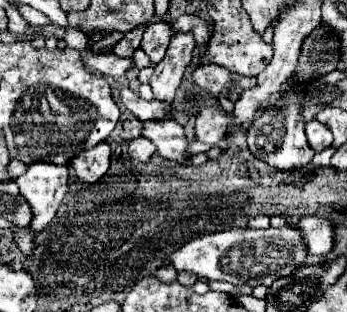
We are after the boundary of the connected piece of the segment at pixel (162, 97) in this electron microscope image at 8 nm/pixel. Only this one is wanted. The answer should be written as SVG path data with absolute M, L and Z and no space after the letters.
M191 32L171 36L171 44L167 48L165 58L153 70L153 76L149 80L153 98L159 102L165 102L167 110L171 110L177 88L181 84L181 78L183 78L187 66L191 64L193 48L195 48L195 40L193 40Z

